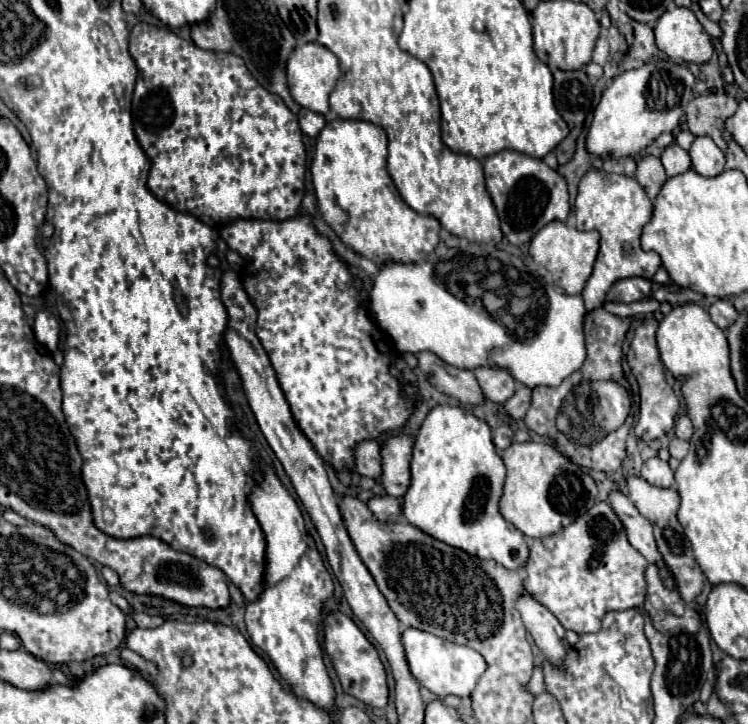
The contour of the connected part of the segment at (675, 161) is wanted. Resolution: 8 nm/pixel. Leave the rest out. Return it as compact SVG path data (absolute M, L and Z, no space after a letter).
M669 145L663 153L661 153L661 161L663 167L667 171L669 177L675 177L679 173L685 173L687 169L691 169L691 157L685 149L681 149L679 145Z

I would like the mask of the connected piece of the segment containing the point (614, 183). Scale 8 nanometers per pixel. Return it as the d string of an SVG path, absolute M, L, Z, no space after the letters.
M589 169L581 183L579 193L575 199L575 215L577 215L577 229L595 229L601 235L599 255L593 267L591 277L583 289L583 301L587 311L593 311L603 305L605 293L609 287L625 277L645 277L651 279L661 265L661 257L655 251L643 251L639 245L641 229L651 219L651 201L643 187L629 175L605 173L601 169Z

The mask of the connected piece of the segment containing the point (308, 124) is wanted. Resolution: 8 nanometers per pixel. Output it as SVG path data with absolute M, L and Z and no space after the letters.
M301 109L297 117L299 117L299 127L301 127L301 131L303 131L305 135L309 135L309 137L317 137L319 131L323 129L323 125L325 125L325 117L319 115L319 113L313 113L313 111L309 111L309 109Z

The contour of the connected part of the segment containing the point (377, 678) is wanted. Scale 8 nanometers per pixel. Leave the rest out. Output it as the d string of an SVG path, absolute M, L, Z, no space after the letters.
M329 613L323 621L323 633L325 633L325 651L331 657L333 669L339 677L339 683L347 695L353 695L355 699L361 699L369 707L385 707L389 699L389 687L387 687L387 675L379 661L377 649L367 641L363 631L343 613Z

